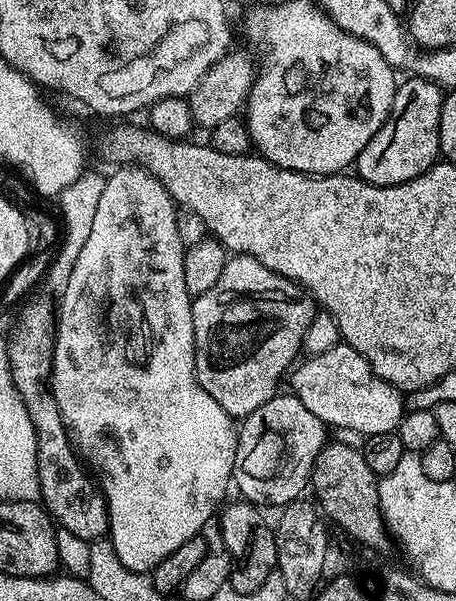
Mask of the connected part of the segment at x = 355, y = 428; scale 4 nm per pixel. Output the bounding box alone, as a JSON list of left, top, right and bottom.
[291,342,406,438]

